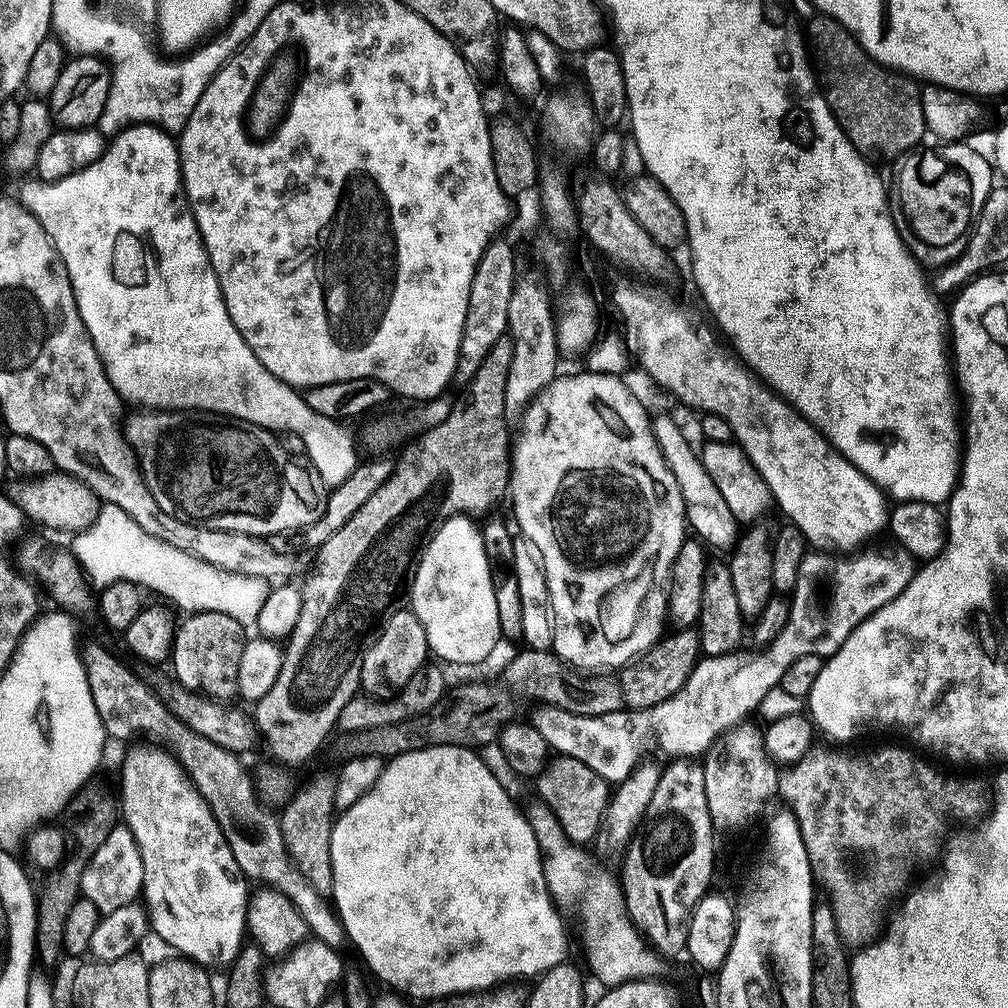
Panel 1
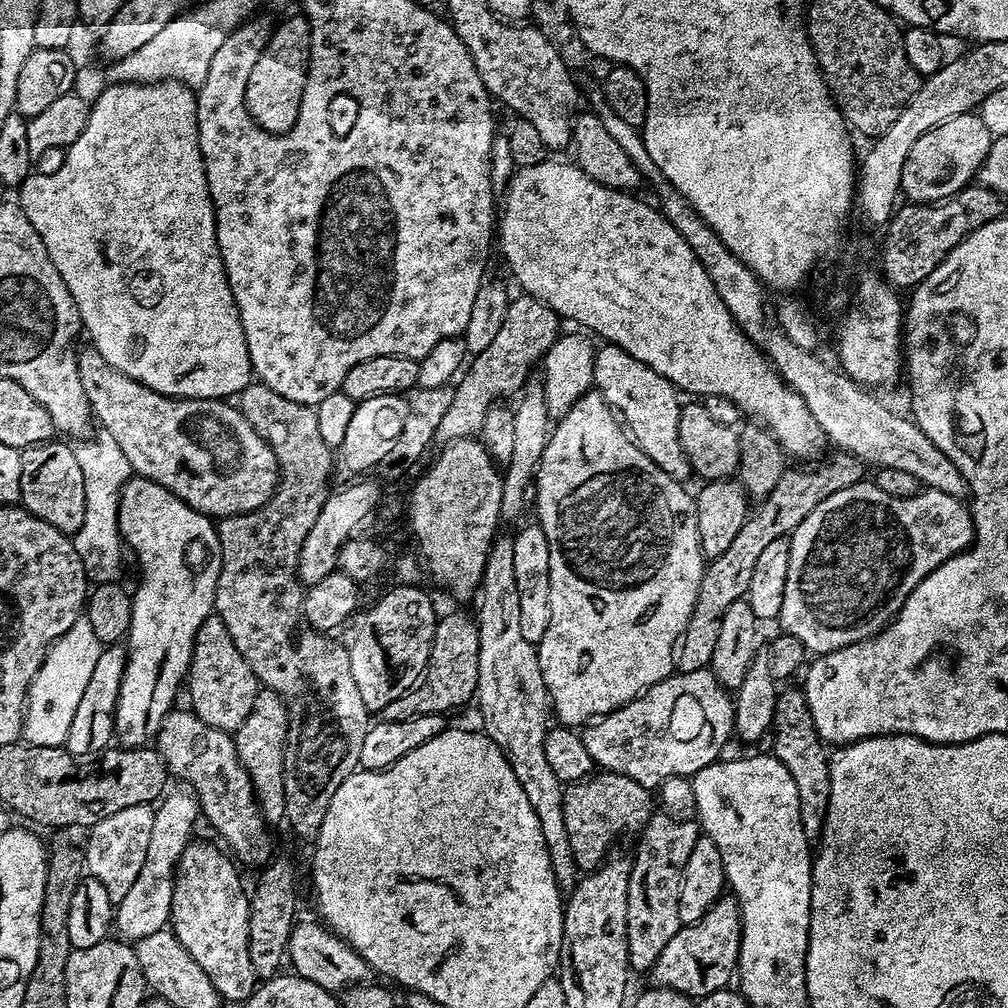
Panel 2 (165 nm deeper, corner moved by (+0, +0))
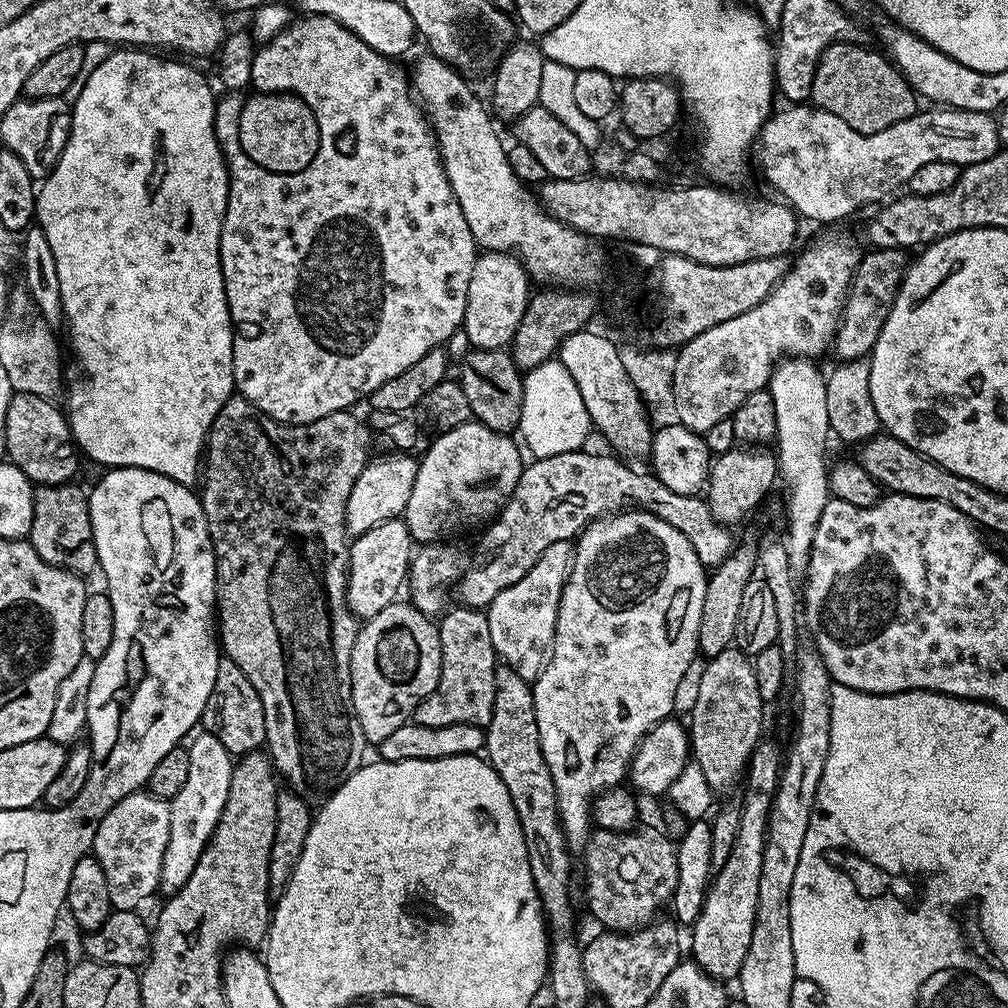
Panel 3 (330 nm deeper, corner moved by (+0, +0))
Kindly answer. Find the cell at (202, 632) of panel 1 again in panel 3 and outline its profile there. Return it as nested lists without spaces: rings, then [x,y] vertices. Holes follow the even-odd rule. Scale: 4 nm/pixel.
[[[227,658],[221,659],[218,666],[214,690],[210,690],[210,698],[204,707],[202,728],[214,734],[214,738],[218,738],[218,742],[222,742],[222,746],[226,746],[226,750],[236,758],[257,751],[265,743],[266,718],[262,710],[262,698],[258,698],[258,690],[250,686],[250,678],[246,678],[236,663]]]

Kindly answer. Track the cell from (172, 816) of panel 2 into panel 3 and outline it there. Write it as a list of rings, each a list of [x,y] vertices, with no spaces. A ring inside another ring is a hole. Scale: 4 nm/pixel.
[[[200,730],[191,740],[192,744],[187,745],[190,774],[187,775],[182,790],[178,790],[176,797],[170,801],[170,842],[166,846],[160,871],[160,888],[168,894],[177,892],[186,878],[194,874],[194,866],[198,866],[198,858],[202,850],[207,848],[212,831],[226,806],[234,767],[232,753],[226,750],[226,746],[222,746],[222,742],[218,742],[218,738],[214,738],[214,734]]]

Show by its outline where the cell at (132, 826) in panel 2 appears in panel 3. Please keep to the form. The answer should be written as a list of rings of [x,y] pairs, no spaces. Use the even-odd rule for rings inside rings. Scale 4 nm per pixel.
[[[141,790],[122,798],[102,818],[94,834],[91,855],[106,874],[106,887],[110,890],[110,902],[118,912],[139,909],[140,903],[160,888],[160,871],[166,846],[170,842],[171,803]]]

